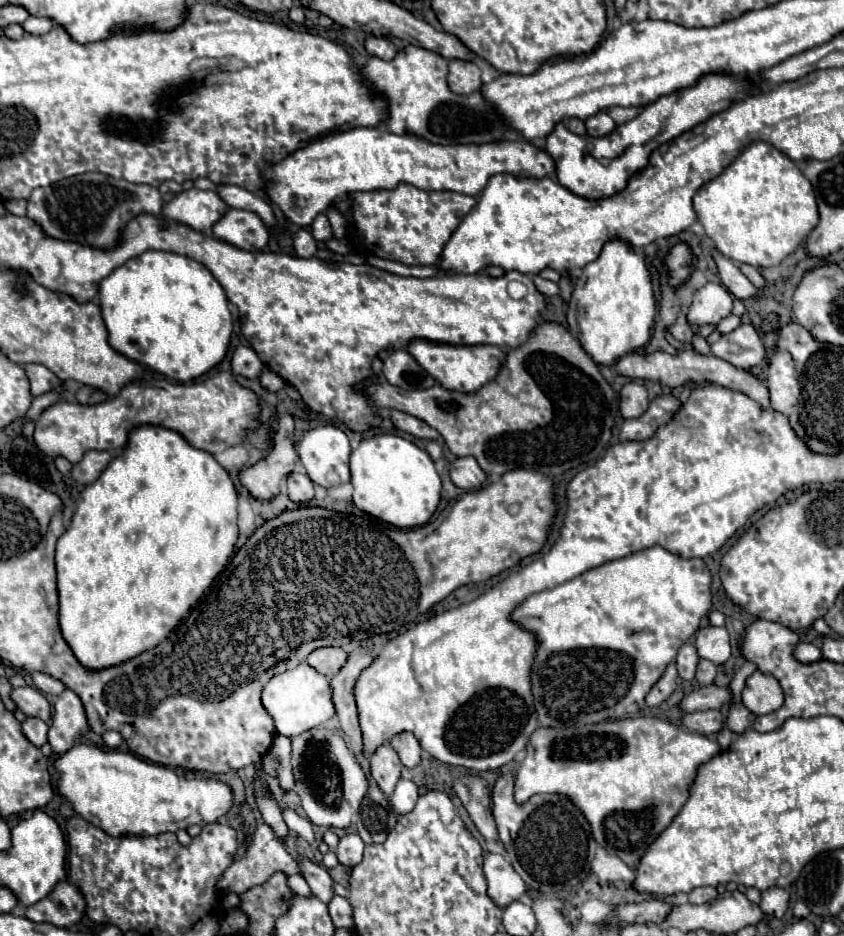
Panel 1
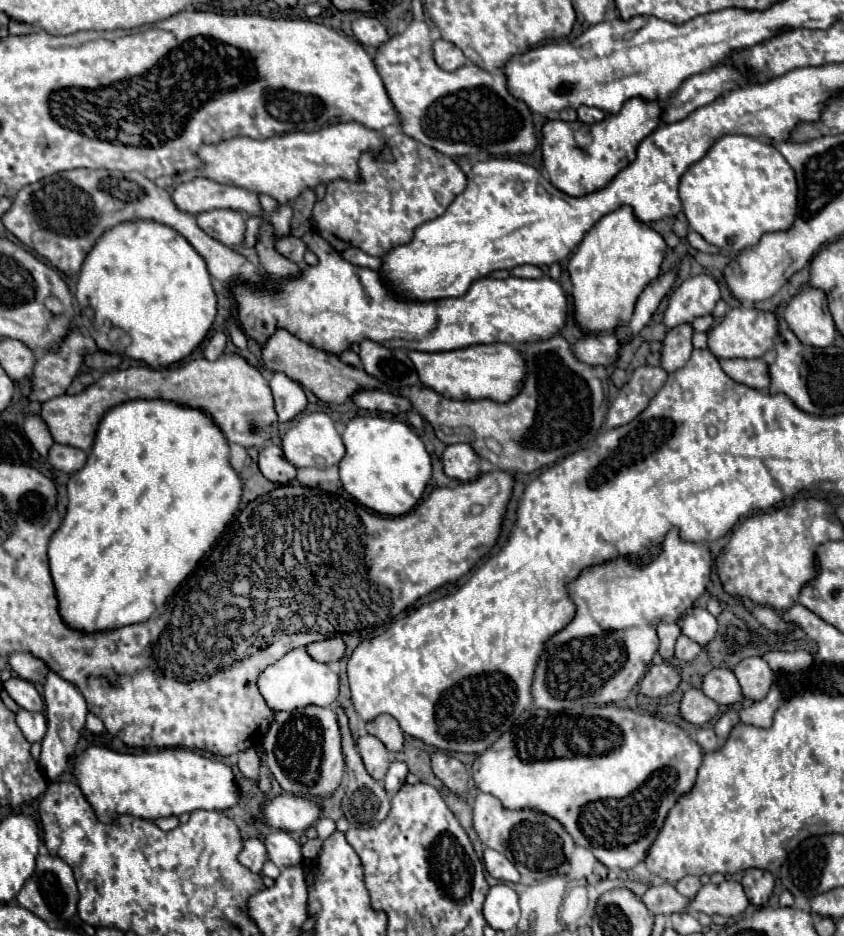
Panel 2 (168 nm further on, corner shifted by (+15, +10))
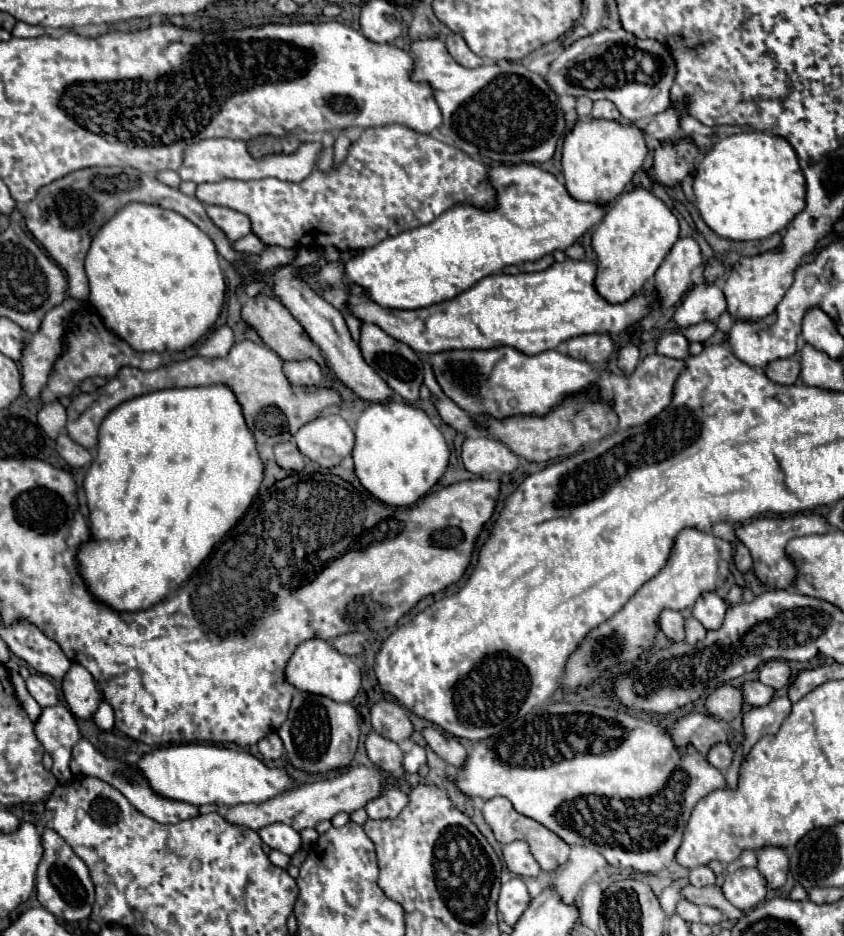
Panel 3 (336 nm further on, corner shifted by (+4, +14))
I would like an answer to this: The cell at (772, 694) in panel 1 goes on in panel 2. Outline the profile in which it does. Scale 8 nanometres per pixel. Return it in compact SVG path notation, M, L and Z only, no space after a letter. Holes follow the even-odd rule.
M744 658L734 668L734 674L740 682L742 696L746 700L758 702L768 694L768 688L772 684L774 672L762 658Z

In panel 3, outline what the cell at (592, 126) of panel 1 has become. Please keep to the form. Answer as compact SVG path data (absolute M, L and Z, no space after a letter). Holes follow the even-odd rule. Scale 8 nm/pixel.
M597 100L597 102L593 104L591 116L593 116L595 120L615 120L615 122L621 122L621 120L623 120L621 114L619 114L619 110L615 108L615 104L609 102L609 100Z

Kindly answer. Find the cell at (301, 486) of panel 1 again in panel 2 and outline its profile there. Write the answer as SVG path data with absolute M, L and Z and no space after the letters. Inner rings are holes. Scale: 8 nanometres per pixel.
M274 444L266 446L260 452L260 470L270 482L280 486L292 484L296 480L296 468L286 460L282 448Z

